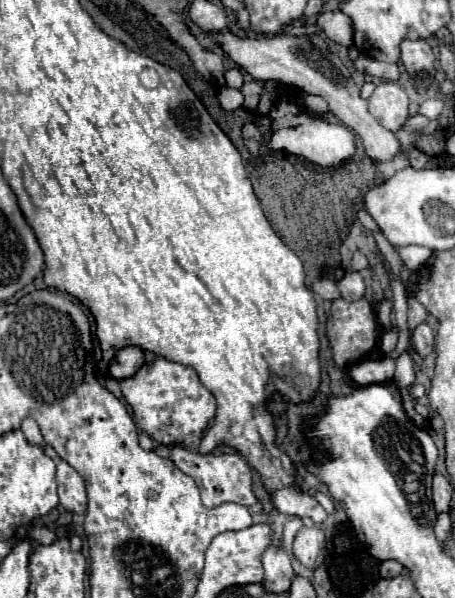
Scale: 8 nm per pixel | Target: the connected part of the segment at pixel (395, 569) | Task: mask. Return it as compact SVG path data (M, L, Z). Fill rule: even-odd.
M384 561L380 565L380 575L384 579L392 579L394 575L400 575L400 573L402 573L402 565L398 561Z

